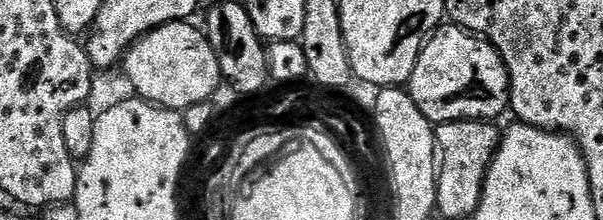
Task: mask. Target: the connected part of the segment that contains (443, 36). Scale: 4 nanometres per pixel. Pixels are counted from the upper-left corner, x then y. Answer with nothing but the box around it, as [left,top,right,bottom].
[407,23,509,126]

